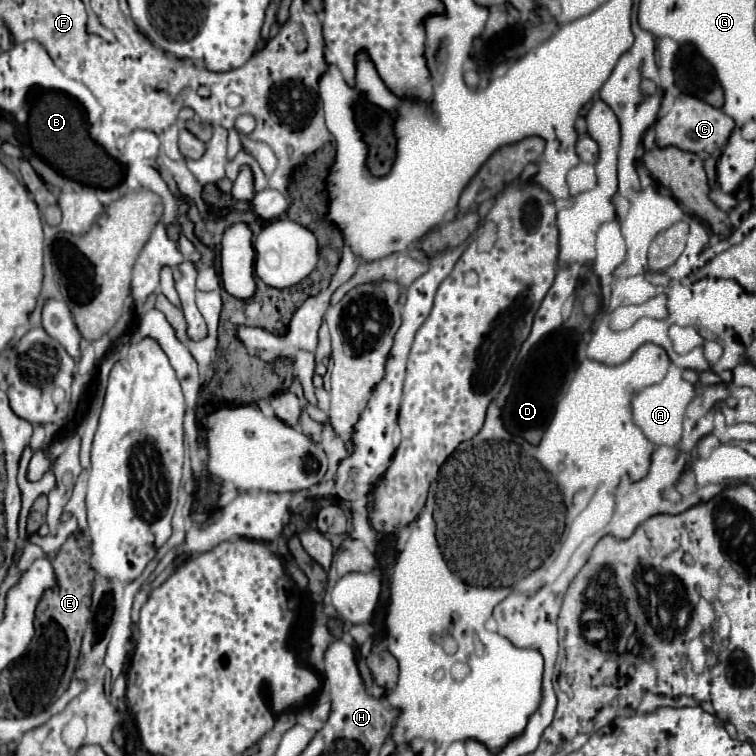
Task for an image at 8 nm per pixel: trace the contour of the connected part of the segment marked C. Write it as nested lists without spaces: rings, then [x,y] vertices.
[[[680,95],[674,103],[674,107],[656,121],[656,143],[658,147],[678,147],[682,151],[690,153],[714,153],[718,149],[724,149],[728,143],[728,137],[734,131],[734,119],[728,117],[724,111],[696,99],[690,95]]]

